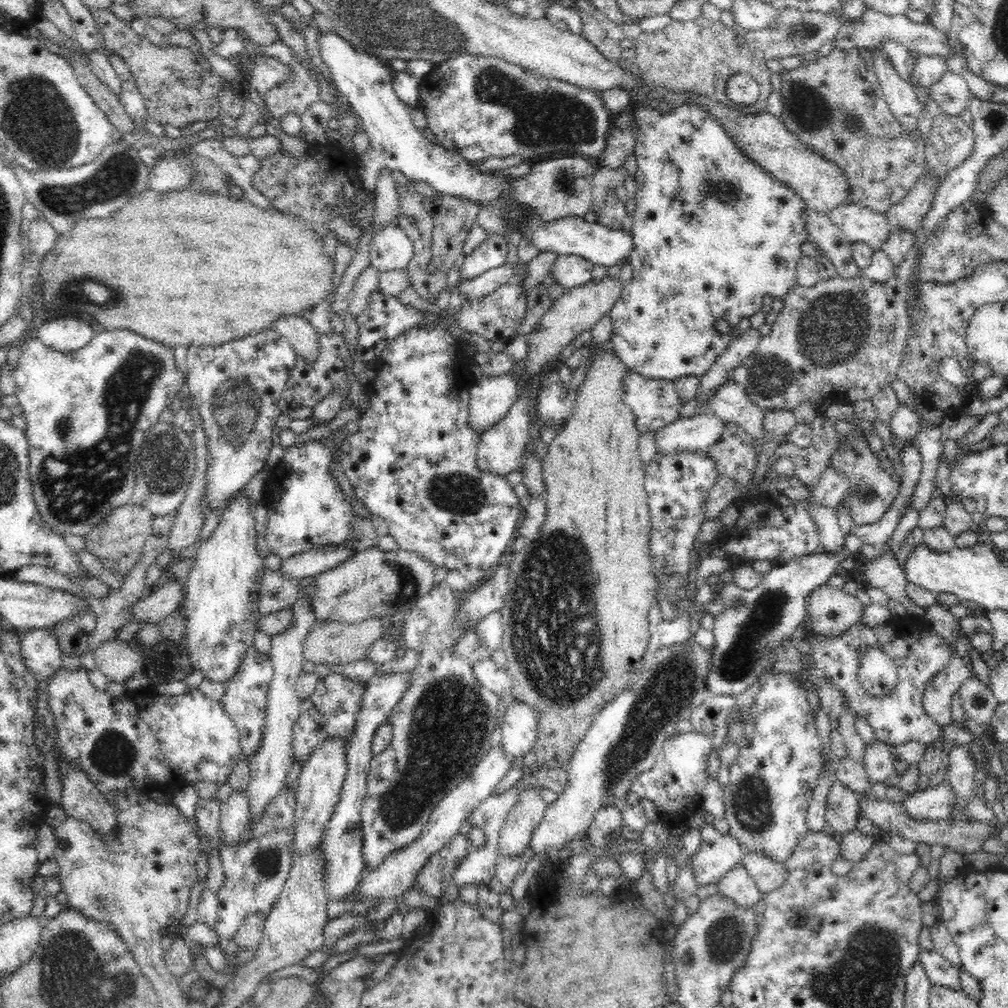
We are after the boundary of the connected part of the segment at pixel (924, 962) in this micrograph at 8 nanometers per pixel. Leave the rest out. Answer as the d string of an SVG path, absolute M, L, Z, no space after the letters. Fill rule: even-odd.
M936 948L921 950L919 953L920 965L924 967L927 977L933 985L946 987L955 991L961 988L959 969L947 962L945 954Z

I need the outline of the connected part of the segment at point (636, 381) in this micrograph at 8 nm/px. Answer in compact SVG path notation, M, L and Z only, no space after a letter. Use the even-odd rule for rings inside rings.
M630 371L624 375L622 403L632 411L632 415L636 418L636 429L640 431L640 435L648 432L656 433L668 424L679 420L679 413L685 405L680 401L680 395L676 393L672 380L648 378Z

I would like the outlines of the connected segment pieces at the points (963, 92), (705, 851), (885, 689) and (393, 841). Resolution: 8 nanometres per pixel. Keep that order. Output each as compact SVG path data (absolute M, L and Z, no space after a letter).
M950 71L930 86L927 95L936 102L940 112L955 117L964 113L971 98L968 81L964 76Z
M712 825L701 828L701 845L691 858L698 886L720 883L750 850L729 834L718 833Z
M866 648L856 669L860 685L872 696L886 696L897 686L897 665L888 653L880 649Z
M445 581L435 583L434 588L420 596L416 604L407 610L405 613L405 621L402 626L402 637L407 644L407 648L411 648L415 652L420 653L420 657L414 670L412 670L412 682L408 688L406 695L402 696L402 700L396 704L396 708L390 712L388 721L392 723L392 742L386 750L380 752L376 756L371 758L370 770L368 770L368 776L366 776L366 797L360 810L360 822L362 825L362 859L364 859L364 869L371 869L375 866L381 865L381 862L391 852L400 850L403 846L410 844L415 838L418 838L422 834L423 824L428 820L432 809L443 799L446 793L449 793L452 789L456 788L469 774L470 771L484 758L484 755L492 748L490 745L490 736L494 732L496 725L496 714L498 714L498 703L500 696L494 692L488 690L486 687L482 687L480 683L475 679L473 670L471 667L471 661L463 659L457 654L452 652L451 647L456 644L464 634L461 634L461 628L455 624L455 614L461 607L462 599L458 599L454 596L454 590L446 584Z

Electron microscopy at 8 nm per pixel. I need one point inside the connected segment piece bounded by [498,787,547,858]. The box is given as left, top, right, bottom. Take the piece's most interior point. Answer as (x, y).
(516, 832)

